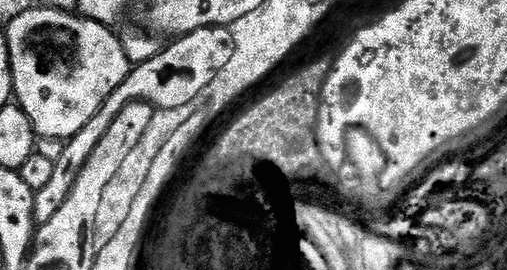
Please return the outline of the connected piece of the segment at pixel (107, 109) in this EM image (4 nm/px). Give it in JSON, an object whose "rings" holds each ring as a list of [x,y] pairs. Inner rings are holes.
{"rings":[[[207,26],[198,28],[189,34],[179,35],[169,46],[165,45],[157,54],[150,56],[150,60],[135,63],[129,69],[126,80],[106,96],[102,108],[94,112],[89,122],[82,127],[82,132],[78,132],[74,137],[67,139],[60,150],[60,158],[54,161],[54,173],[48,183],[34,194],[34,216],[33,223],[43,224],[49,222],[58,208],[66,204],[66,196],[74,188],[74,180],[78,180],[78,172],[90,160],[90,152],[98,148],[98,140],[106,136],[110,124],[118,120],[118,112],[126,108],[126,104],[131,102],[149,102],[157,111],[168,110],[175,112],[183,106],[191,107],[193,102],[204,88],[218,72],[222,72],[226,64],[234,55],[234,37],[231,35],[229,27],[226,26]]]}

